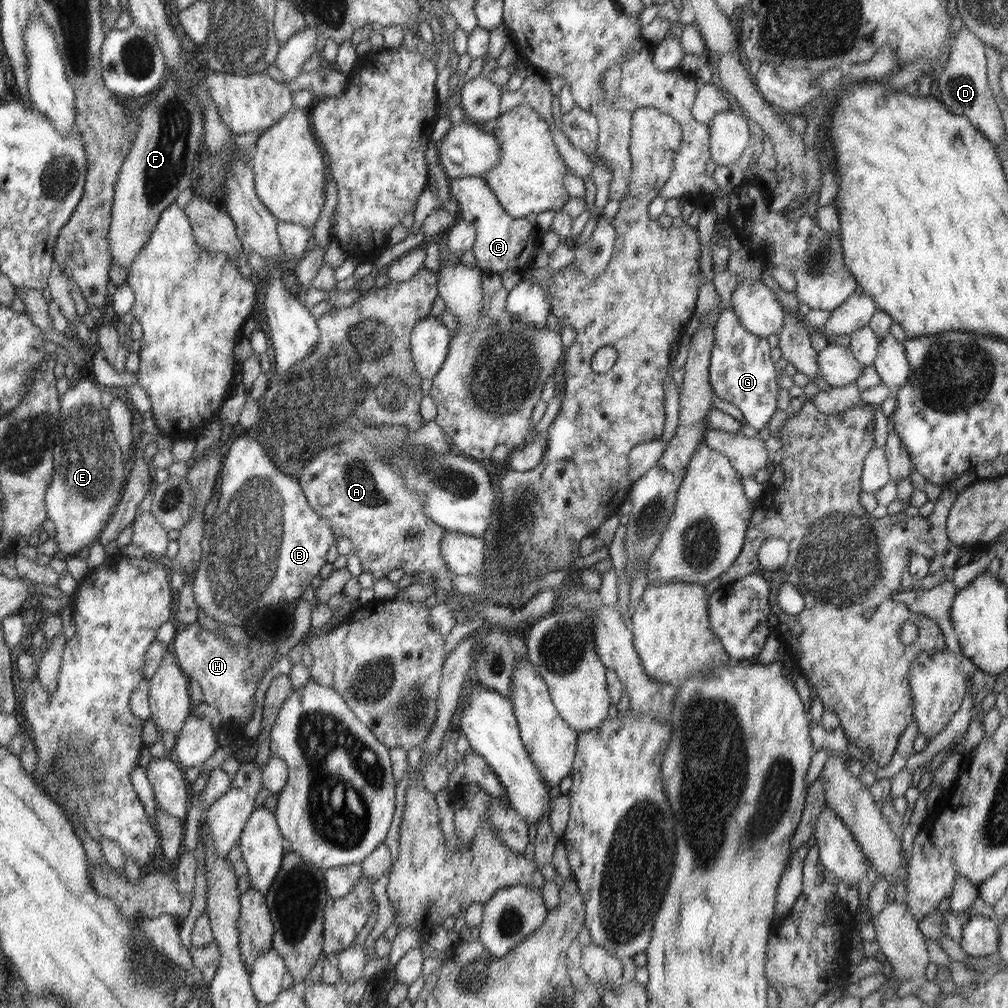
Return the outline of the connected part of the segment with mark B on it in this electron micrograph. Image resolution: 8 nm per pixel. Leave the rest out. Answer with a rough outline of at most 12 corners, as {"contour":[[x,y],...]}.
{"contour":[[253,433],[223,453],[192,591],[289,607],[334,530]]}

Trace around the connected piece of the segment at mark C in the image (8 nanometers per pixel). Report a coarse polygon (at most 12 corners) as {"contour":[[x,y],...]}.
{"contour":[[483,177],[448,178],[486,274],[528,269],[536,228]]}

